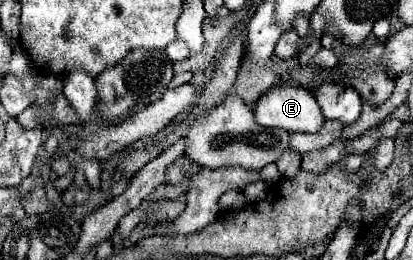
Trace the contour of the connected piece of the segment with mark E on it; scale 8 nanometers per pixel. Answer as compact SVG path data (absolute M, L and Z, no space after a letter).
M272 87L254 105L254 121L262 127L286 129L288 133L314 133L324 125L322 111L314 99L314 93L306 87Z

